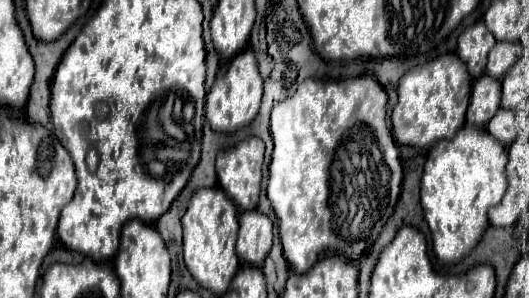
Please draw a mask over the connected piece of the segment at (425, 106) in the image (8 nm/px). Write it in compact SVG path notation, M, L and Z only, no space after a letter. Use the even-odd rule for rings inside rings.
M442 55L436 57L434 61L428 61L424 65L418 65L410 69L398 85L398 103L392 109L392 133L394 139L400 145L410 145L410 147L430 147L442 139L452 139L458 133L458 127L464 125L464 113L468 107L472 91L472 79L462 67L462 61L456 55Z

